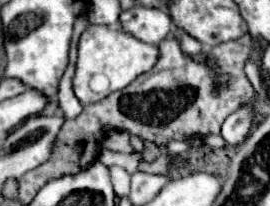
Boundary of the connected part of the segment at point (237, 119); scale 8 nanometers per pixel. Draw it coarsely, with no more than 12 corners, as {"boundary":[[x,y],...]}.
{"boundary":[[253,109],[231,113],[221,127],[225,143],[239,145],[251,129]]}

